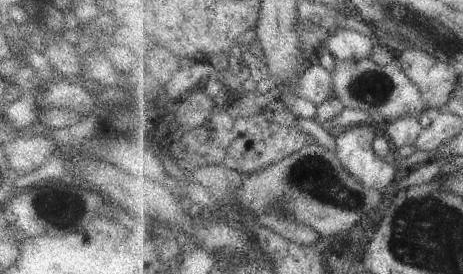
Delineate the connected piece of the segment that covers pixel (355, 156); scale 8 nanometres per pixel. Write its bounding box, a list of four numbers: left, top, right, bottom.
[336,126,398,189]

